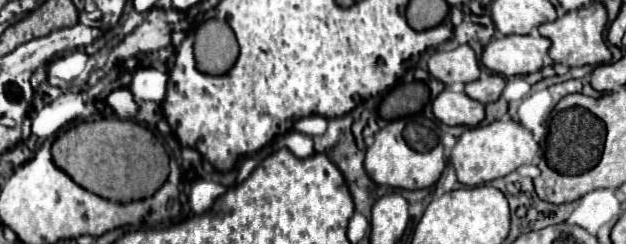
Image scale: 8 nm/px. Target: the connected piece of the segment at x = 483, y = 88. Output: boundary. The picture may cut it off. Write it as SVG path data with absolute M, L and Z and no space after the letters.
M483 68L479 79L466 83L466 93L480 103L492 103L492 101L498 101L504 87L506 87L506 79L502 75L490 73Z

